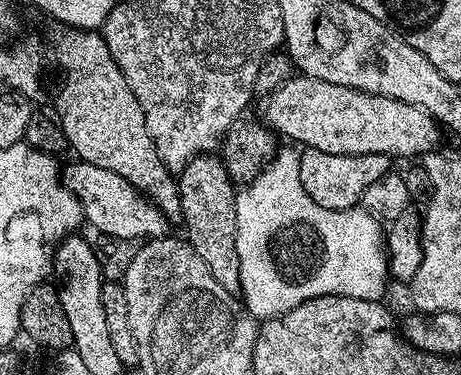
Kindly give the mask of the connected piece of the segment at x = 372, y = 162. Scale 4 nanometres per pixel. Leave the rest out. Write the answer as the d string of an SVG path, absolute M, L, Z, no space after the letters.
M308 147L300 154L300 185L304 185L304 193L308 193L316 205L324 205L324 209L348 211L361 204L368 185L391 174L390 163L392 159L389 155L333 155Z

